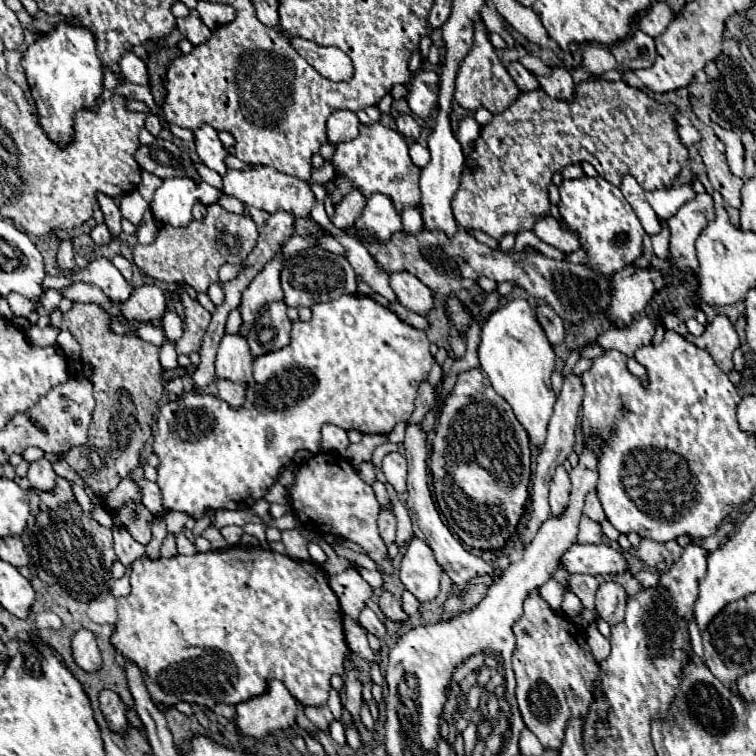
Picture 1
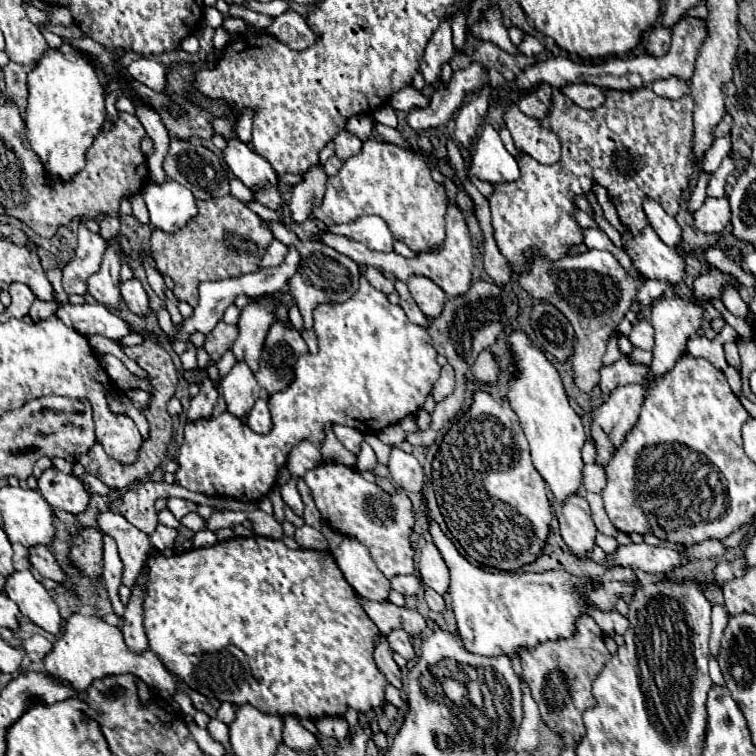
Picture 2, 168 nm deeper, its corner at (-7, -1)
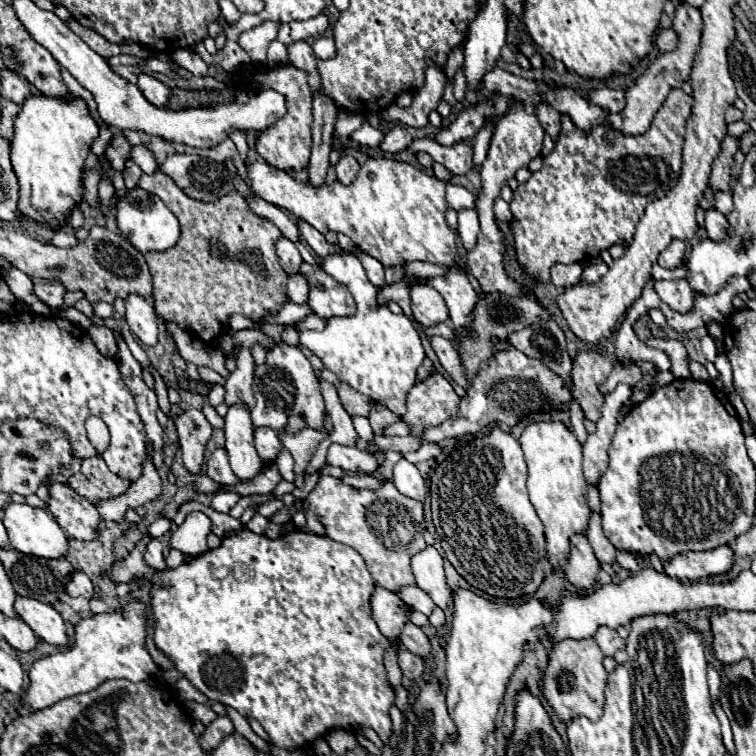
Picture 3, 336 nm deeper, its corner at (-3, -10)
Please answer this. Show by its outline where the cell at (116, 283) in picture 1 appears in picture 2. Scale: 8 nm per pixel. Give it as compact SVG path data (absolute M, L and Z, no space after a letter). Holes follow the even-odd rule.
M138 279L122 281L120 283L120 293L122 293L122 299L126 301L130 311L134 311L138 315L144 315L148 311L148 297L146 297Z

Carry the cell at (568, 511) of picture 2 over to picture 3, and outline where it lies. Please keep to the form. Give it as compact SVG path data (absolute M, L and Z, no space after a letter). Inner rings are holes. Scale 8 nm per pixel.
M576 534L576 538L572 538L572 546L570 546L570 560L564 568L566 578L574 584L574 588L590 590L596 586L598 570L600 570L600 564L596 562L596 556L592 554L592 548L590 548L586 536Z

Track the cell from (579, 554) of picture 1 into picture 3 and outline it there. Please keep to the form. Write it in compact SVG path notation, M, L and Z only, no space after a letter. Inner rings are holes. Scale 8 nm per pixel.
M720 546L708 552L684 552L664 564L668 576L678 580L704 580L716 574L726 574L734 566L734 550L730 546Z

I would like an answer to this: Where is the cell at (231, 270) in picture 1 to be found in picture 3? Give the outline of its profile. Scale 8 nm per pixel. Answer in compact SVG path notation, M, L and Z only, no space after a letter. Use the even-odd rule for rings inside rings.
M280 238L280 242L276 244L276 250L278 250L278 258L280 258L280 264L284 266L284 270L288 274L296 274L302 264L302 256L300 256L296 244L290 242L288 238Z

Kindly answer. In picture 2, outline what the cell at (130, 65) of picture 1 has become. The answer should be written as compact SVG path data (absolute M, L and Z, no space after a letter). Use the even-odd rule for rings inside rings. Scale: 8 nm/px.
M146 57L132 61L128 65L128 74L142 85L156 89L156 91L162 91L166 85L166 69L160 63L146 59Z

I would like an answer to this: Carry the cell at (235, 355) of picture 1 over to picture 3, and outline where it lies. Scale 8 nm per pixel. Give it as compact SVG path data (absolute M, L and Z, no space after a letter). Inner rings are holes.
M242 404L230 406L226 414L226 452L230 458L230 466L240 482L250 482L256 478L264 462L254 448L254 428L250 420L250 412Z

